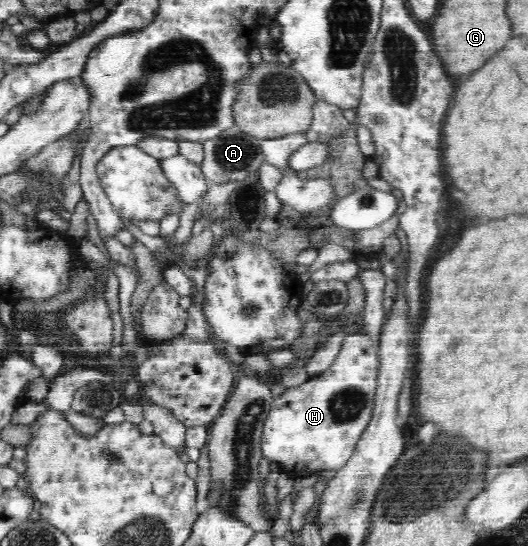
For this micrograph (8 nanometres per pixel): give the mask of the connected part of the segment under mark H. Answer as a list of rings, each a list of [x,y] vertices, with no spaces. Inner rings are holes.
[[[364,331],[348,334],[336,361],[328,370],[320,372],[317,376],[311,376],[302,385],[288,388],[285,393],[273,399],[270,411],[266,414],[260,439],[263,457],[280,463],[279,471],[291,474],[294,481],[311,473],[338,471],[344,467],[373,416],[379,368],[380,361],[375,340]]]

